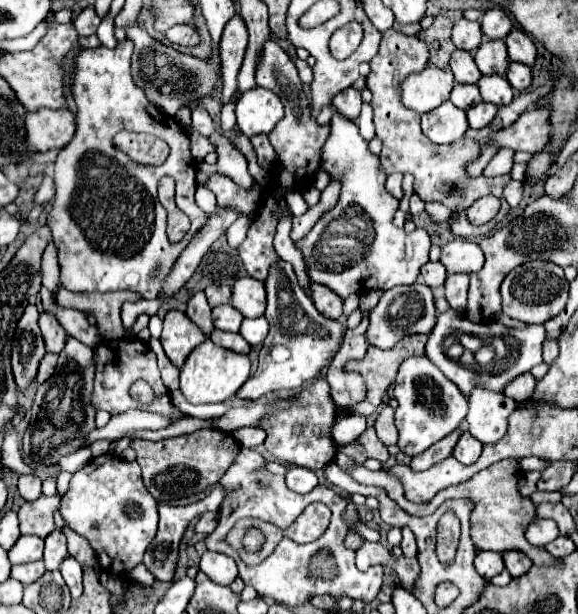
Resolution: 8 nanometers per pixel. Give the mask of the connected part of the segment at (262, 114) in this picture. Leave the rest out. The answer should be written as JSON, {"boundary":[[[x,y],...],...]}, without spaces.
{"boundary":[[[253,87],[239,97],[235,115],[237,129],[243,135],[253,137],[259,133],[269,133],[275,127],[275,123],[283,117],[283,103],[273,91]]]}

